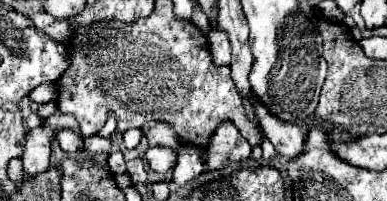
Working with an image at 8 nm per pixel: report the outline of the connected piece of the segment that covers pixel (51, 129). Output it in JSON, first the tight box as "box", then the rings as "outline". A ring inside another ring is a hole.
{"box":[22,110,80,176],"outline":[[[56,110],[50,118],[46,118],[44,126],[38,126],[36,130],[30,130],[26,134],[22,162],[24,162],[24,172],[28,176],[38,176],[38,174],[48,170],[48,158],[51,155],[50,146],[52,140],[64,128],[80,134],[78,122],[68,114],[58,114],[58,110]]]}

